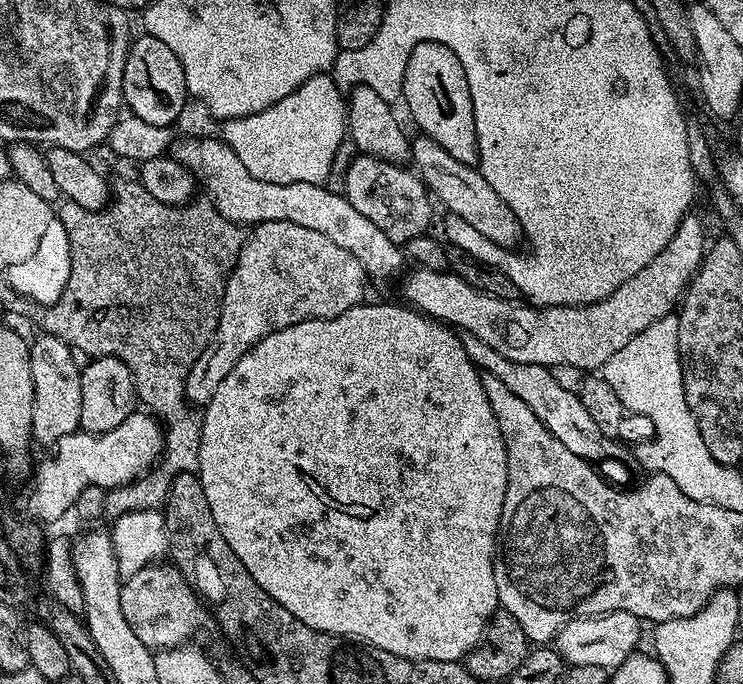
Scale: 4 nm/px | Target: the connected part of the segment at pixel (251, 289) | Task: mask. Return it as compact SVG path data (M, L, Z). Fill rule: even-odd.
M277 220L255 225L247 233L238 262L224 283L220 321L212 340L194 366L190 366L184 383L185 400L192 406L208 404L222 378L226 378L262 338L298 322L346 314L346 310L365 299L364 283L369 280L362 262L358 262L350 250L342 250L342 246L330 242L330 238L318 234L318 230L306 230L306 226Z

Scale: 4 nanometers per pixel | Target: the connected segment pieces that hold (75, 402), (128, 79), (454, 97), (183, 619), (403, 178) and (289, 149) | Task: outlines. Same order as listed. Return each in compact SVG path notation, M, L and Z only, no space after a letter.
M47 334L37 335L37 340L31 341L28 353L30 354L30 374L34 378L34 418L32 419L32 438L37 445L55 445L62 437L70 435L80 428L82 418L82 386L80 385L81 365L76 365L77 357L74 350L62 338Z
M140 34L128 45L122 86L127 111L142 118L142 122L150 122L150 126L175 125L175 120L184 112L184 103L190 100L182 62L178 62L166 42L158 42L158 38L147 34Z
M418 42L414 50L410 50L408 59L404 62L404 90L402 93L402 104L408 107L414 123L420 127L419 131L428 136L450 158L458 158L458 162L475 165L479 161L478 138L476 137L476 115L474 106L470 102L470 86L466 82L466 70L462 70L462 62L454 50L450 50L448 44L442 42Z
M149 562L145 568L138 570L138 574L127 577L120 585L120 601L122 614L126 622L130 622L130 630L134 630L139 640L153 650L187 644L199 628L210 624L209 609L196 595L195 588L179 568L168 562Z
M360 154L355 158L357 160L344 172L344 188L342 187L343 195L347 196L354 210L370 218L370 222L374 222L374 226L378 226L378 230L382 230L382 234L386 234L386 238L390 238L395 244L404 246L408 240L425 235L429 231L428 223L432 220L434 200L419 175L411 167L391 164L373 156Z
M321 74L302 82L302 86L298 86L294 94L286 94L282 102L274 102L274 106L258 114L223 121L222 128L224 143L230 146L230 150L234 150L234 154L238 154L242 166L246 166L254 178L275 184L324 184L332 172L332 163L340 152L340 143L346 140L346 96L331 75Z

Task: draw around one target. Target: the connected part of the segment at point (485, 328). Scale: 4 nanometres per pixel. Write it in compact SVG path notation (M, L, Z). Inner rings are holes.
M690 212L684 216L682 222L679 223L678 230L674 232L674 237L672 237L670 242L662 248L662 252L661 254L658 254L658 257L654 258L653 261L648 262L646 266L644 266L637 274L634 274L632 278L627 279L626 282L614 292L614 294L602 298L597 304L583 304L577 308L567 308L566 306L558 306L557 308L537 308L527 302L513 302L511 300L503 300L502 298L494 298L490 294L486 294L482 290L470 286L465 280L454 275L451 270L435 272L434 270L428 270L422 267L417 267L413 270L414 272L409 274L408 281L404 284L404 294L408 298L407 303L411 305L411 307L423 312L425 316L430 316L434 320L439 320L460 332L474 334L474 338L482 338L482 342L486 342L486 346L498 350L498 354L502 354L502 358L510 358L510 362L537 364L543 368L551 369L557 368L558 366L574 366L582 374L592 374L597 370L603 369L604 364L610 362L610 358L614 358L614 354L618 354L618 350L622 350L622 348L626 346L626 343L630 342L631 338L634 338L634 335L640 334L642 330L646 329L647 326L650 326L652 322L656 321L658 318L669 315L675 309L675 306L679 303L681 296L687 289L687 284L695 276L695 272L703 260L707 244L708 237L706 238L704 234L704 226L701 220L694 212Z

